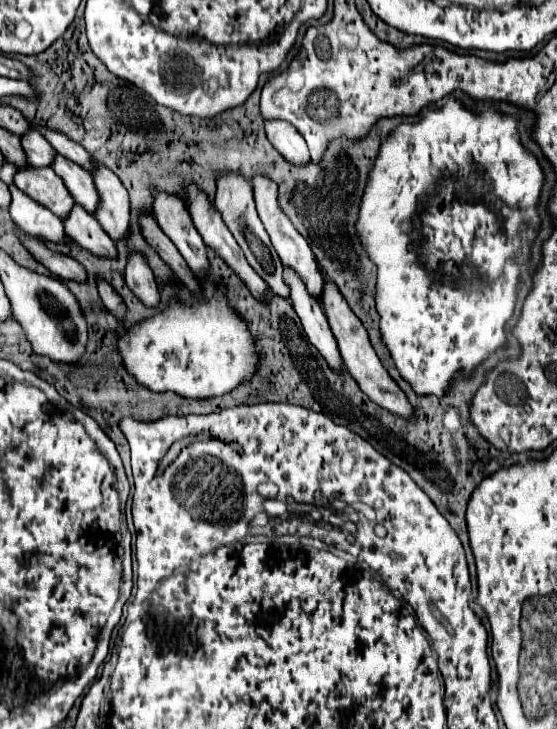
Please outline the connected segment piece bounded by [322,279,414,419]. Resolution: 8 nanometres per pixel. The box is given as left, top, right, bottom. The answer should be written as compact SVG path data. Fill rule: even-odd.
M326 279L326 285L324 285L324 295L322 295L322 307L324 307L324 313L328 317L328 323L332 327L332 333L334 337L338 339L338 349L342 353L342 359L344 359L344 365L348 369L348 373L356 379L356 383L360 385L360 389L380 407L404 417L404 419L412 419L414 417L414 407L410 407L410 401L408 397L404 395L404 391L398 387L398 383L388 375L388 371L382 367L376 351L372 349L370 341L368 341L368 333L366 329L362 327L360 319L352 313L352 309L348 307L346 299L342 297L342 293L338 291L338 287Z

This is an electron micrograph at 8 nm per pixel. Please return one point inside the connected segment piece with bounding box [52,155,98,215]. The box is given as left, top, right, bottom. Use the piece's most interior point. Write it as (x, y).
(78, 182)

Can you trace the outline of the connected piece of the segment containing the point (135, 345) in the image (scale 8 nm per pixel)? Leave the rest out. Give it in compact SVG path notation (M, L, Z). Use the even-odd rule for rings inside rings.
M216 291L214 299L196 305L182 305L178 301L170 301L170 305L160 315L154 315L152 319L130 327L126 337L122 337L118 343L124 367L130 375L136 377L138 383L146 385L152 391L174 391L182 397L194 399L218 397L232 391L244 379L250 379L254 375L256 365L260 361L246 323L226 307L224 291Z

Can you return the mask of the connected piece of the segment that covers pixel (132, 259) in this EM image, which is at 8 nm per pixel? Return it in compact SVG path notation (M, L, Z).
M132 251L128 257L126 265L126 283L130 291L146 305L146 307L156 307L160 303L160 291L154 281L154 275L144 259L142 253Z

